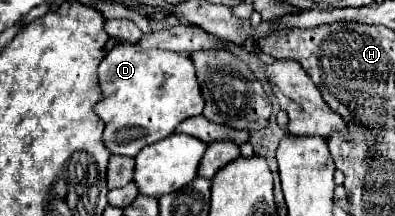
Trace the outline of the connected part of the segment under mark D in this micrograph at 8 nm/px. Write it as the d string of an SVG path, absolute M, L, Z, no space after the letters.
M120 43L106 53L98 71L104 99L94 111L106 121L104 143L110 153L136 157L142 147L172 135L184 119L202 115L202 89L188 53L142 49L138 45Z

